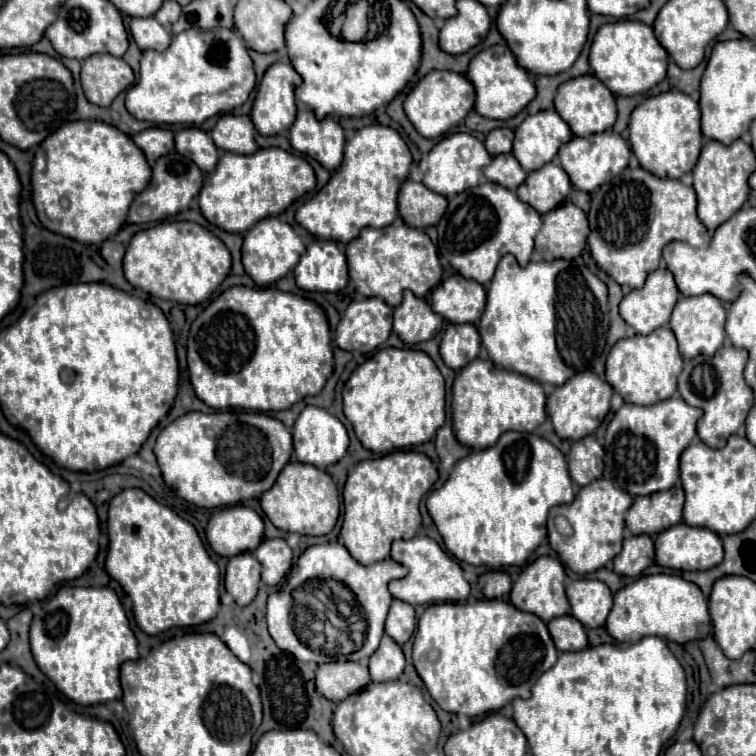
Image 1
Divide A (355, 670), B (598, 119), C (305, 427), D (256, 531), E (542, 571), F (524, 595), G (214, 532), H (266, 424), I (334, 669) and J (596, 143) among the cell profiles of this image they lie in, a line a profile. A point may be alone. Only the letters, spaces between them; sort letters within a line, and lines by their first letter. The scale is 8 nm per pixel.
A I
B
C
D G
E F
H
J

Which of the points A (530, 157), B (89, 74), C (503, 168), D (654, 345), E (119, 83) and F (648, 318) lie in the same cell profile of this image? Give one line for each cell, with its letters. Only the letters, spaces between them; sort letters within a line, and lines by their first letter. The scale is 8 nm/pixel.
A
B E
C
D
F

